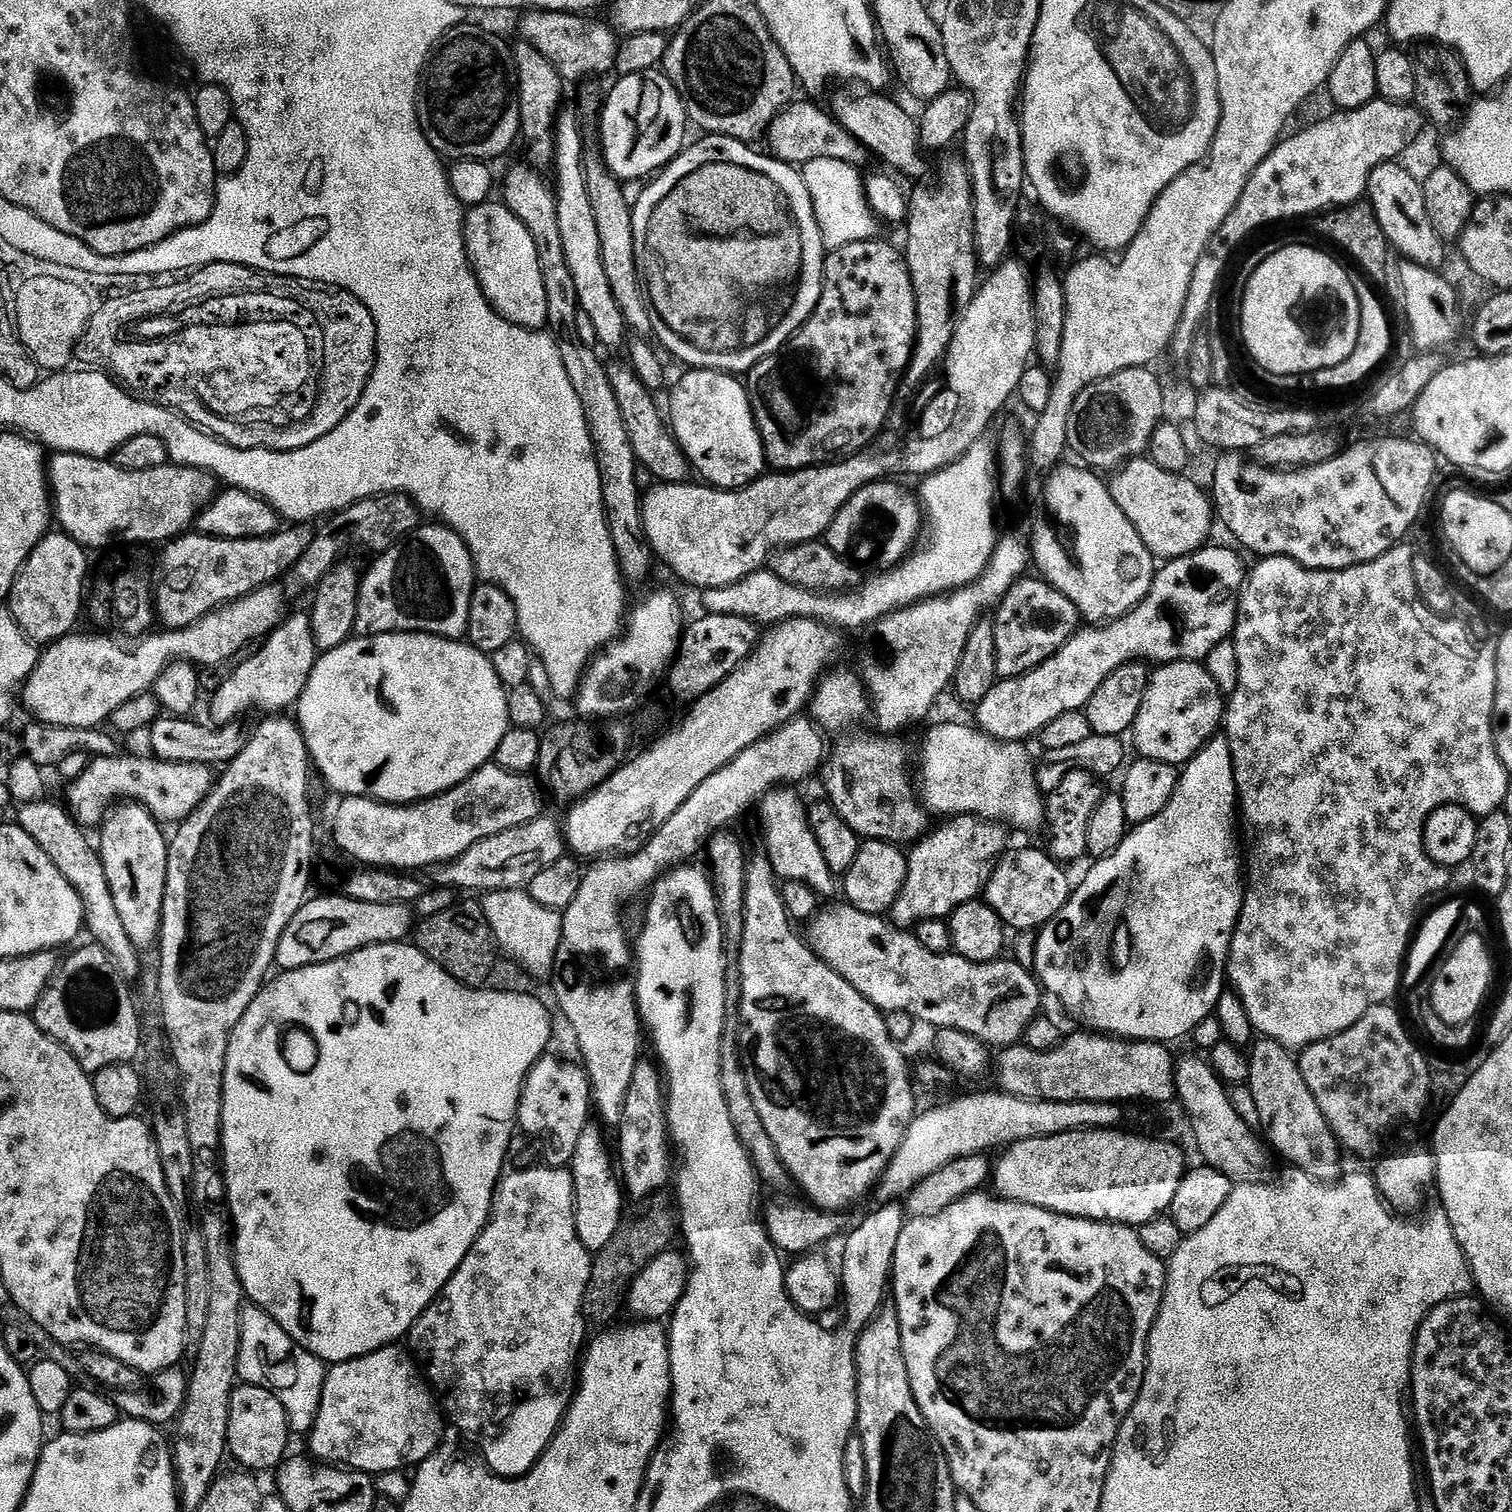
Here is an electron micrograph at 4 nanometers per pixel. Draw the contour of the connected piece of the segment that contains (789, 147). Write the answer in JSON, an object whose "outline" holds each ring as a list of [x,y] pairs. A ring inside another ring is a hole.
{"outline":[[[793,101],[782,108],[767,125],[769,148],[784,163],[796,166],[814,159],[834,159],[851,164],[861,165],[863,145],[830,115],[810,102]]]}

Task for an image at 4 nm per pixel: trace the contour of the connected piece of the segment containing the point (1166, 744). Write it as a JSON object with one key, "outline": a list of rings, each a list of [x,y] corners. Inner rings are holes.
{"outline":[[[1191,658],[1169,660],[1161,663],[1157,672],[1153,671],[1148,684],[1140,693],[1136,718],[1130,729],[1130,737],[1145,760],[1158,760],[1165,766],[1183,765],[1192,759],[1202,747],[1205,739],[1204,727],[1216,700],[1217,681],[1211,671]]]}

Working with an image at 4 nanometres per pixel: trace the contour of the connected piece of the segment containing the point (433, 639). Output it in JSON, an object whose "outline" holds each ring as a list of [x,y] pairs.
{"outline":[[[377,631],[374,636],[360,636],[349,638],[344,643],[339,644],[338,647],[330,649],[330,651],[323,653],[313,663],[310,671],[307,673],[306,679],[300,689],[300,697],[294,705],[295,719],[300,725],[300,733],[304,736],[304,742],[308,747],[308,755],[311,763],[320,771],[320,776],[333,788],[334,791],[340,792],[341,797],[345,796],[366,796],[370,800],[382,800],[386,804],[414,804],[417,800],[426,800],[429,796],[437,796],[439,792],[445,792],[446,789],[452,788],[455,784],[460,784],[461,781],[467,779],[478,768],[484,767],[493,759],[496,747],[500,739],[510,731],[510,721],[508,718],[508,692],[504,687],[504,683],[498,678],[498,674],[494,670],[491,659],[485,653],[480,652],[468,642],[461,642],[460,640],[449,640],[446,636],[434,636],[430,632],[382,632]]]}

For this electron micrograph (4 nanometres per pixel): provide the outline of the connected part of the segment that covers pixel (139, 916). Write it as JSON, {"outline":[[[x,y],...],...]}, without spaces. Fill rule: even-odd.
{"outline":[[[113,804],[116,805],[100,820],[100,869],[108,883],[114,910],[118,912],[118,918],[129,936],[155,937],[158,932],[157,905],[162,900],[162,881],[166,876],[166,836],[164,840],[160,833],[161,825],[143,804]]]}

